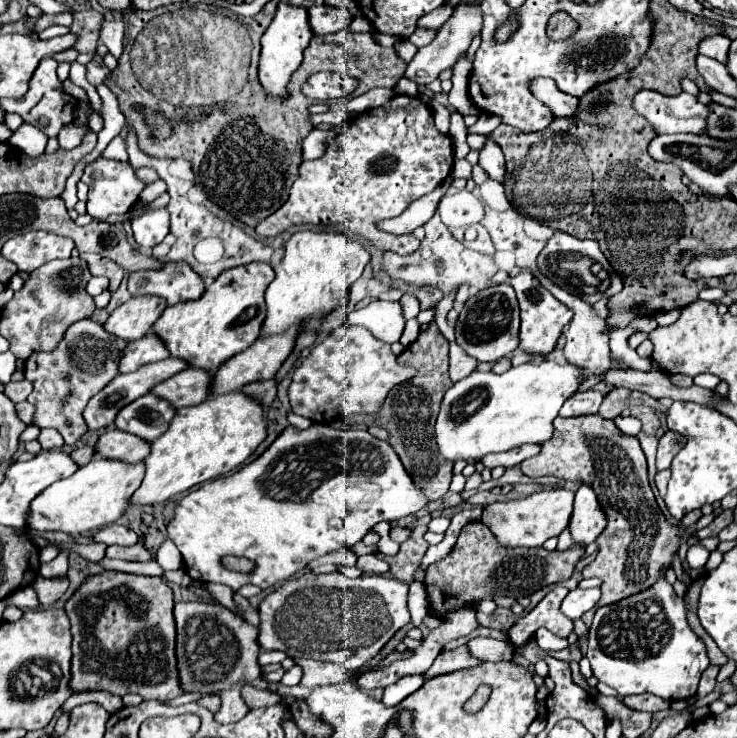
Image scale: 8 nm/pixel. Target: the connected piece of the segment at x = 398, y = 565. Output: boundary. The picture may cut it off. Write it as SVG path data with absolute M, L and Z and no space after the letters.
M415 526L411 530L411 536L401 544L401 550L397 556L379 554L385 562L389 562L393 578L403 580L403 582L413 582L413 574L415 574L421 558L425 556L427 546L429 546L423 538L425 532L427 532L427 526Z

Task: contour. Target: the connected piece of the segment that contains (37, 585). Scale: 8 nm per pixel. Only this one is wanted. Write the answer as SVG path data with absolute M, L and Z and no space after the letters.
M37 576L35 582L31 584L31 588L37 592L41 606L51 606L53 602L57 602L65 594L67 586L69 586L67 578L41 578L41 576Z

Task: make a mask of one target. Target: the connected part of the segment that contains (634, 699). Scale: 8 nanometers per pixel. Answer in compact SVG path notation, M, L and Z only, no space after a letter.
M641 694L641 696L629 696L623 698L623 702L627 702L629 708L633 710L647 710L647 712L657 712L657 710L669 710L671 702L657 698L653 694Z

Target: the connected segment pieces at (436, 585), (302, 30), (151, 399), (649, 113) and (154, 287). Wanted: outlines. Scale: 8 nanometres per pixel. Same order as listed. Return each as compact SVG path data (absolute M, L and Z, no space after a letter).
M483 522L467 524L453 550L439 562L431 564L425 574L425 586L429 594L429 608L435 618L443 618L447 612L473 606L477 600L493 598L493 594L501 596L531 596L541 586L557 584L569 580L575 564L583 556L585 546L573 544L569 550L545 550L545 548L505 548L495 542L495 536L483 526Z
M279 2L275 18L271 20L269 28L261 36L261 60L259 60L259 80L263 84L263 90L271 96L285 98L285 86L291 78L291 74L299 68L303 60L303 50L307 48L309 40L313 38L313 30L309 26L307 8L303 6L291 6L287 2Z
M149 392L121 408L115 418L115 426L123 432L131 432L147 442L153 442L167 430L175 412L177 410L171 402Z
M637 92L635 110L655 124L659 134L693 133L705 136L709 108L695 96L681 92L677 96L659 96L657 92Z
M165 262L159 270L143 270L129 276L131 296L155 294L165 298L169 306L199 300L203 290L203 278L187 262Z

